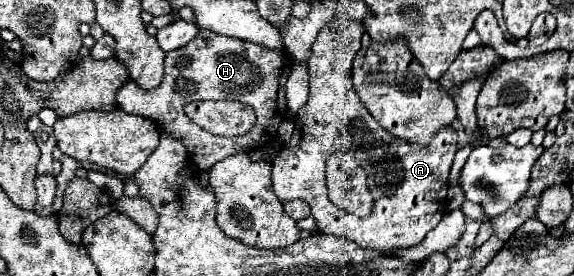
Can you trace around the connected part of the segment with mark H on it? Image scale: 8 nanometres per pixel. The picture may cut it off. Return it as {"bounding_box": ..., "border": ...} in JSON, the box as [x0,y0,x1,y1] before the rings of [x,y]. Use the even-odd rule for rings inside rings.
{"bounding_box":[117,30,289,170],"border":[[[201,30],[191,44],[177,48],[165,54],[165,74],[157,88],[143,90],[133,80],[127,80],[117,88],[117,104],[125,112],[141,114],[159,124],[159,128],[183,142],[189,158],[199,170],[209,170],[213,164],[225,156],[237,152],[249,152],[263,144],[275,140],[277,126],[285,118],[285,82],[289,76],[289,60],[283,54],[275,54],[259,44],[247,44],[245,40],[235,40],[219,36],[211,30]],[[193,100],[239,100],[255,110],[257,122],[251,132],[243,136],[223,138],[211,132],[205,132],[193,124],[183,108]]]}

